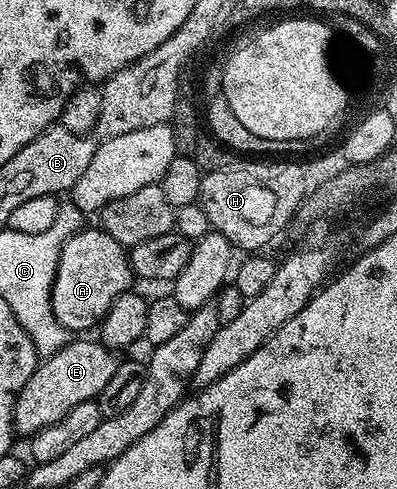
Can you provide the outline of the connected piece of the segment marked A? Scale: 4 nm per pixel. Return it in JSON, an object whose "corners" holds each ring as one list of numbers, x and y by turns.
{"corners":[[85,226,61,246,57,273,53,283,53,313,71,334,85,334,89,327,100,325,111,310,115,298,134,287,133,268,124,244,115,242,99,226]]}

